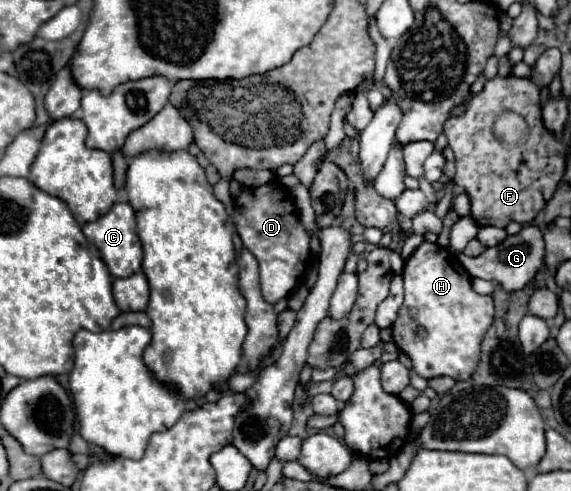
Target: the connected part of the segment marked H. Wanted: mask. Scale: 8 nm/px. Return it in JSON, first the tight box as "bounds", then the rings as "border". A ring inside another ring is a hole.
{"bounds":[391,240,493,382],"border":[[[427,240],[405,262],[403,280],[405,280],[405,302],[399,310],[399,316],[397,316],[395,324],[391,326],[393,340],[395,340],[397,348],[401,348],[411,358],[413,370],[425,380],[439,378],[439,376],[449,376],[457,382],[467,380],[471,376],[471,372],[475,370],[475,364],[479,360],[481,340],[483,340],[487,328],[493,322],[493,298],[473,292],[471,276],[459,264],[457,256],[451,254],[447,248],[443,248],[439,244],[431,244]],[[411,310],[415,310],[417,316],[411,316]],[[417,324],[427,330],[427,338],[415,336]]]}

